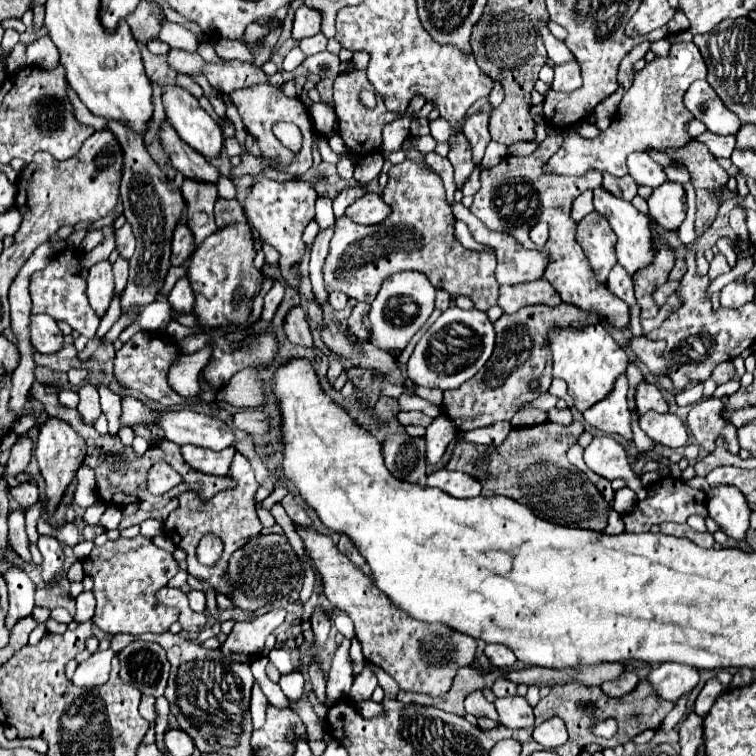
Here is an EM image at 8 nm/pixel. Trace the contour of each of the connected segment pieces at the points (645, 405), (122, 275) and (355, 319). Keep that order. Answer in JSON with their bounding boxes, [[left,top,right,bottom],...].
[[635,382,669,414],[113,258,129,294],[347,302,369,338]]

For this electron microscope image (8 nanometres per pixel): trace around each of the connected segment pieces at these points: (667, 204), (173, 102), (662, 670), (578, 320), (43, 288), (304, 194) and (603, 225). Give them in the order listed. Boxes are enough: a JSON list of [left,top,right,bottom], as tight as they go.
[[647,182,685,232],[163,86,223,158],[649,662,699,702],[443,304,599,432],[31,248,99,338],[245,178,317,290],[575,212,617,286]]

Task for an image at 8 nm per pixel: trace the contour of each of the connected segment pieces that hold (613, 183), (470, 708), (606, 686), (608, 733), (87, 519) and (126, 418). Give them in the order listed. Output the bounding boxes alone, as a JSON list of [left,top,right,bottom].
[[601,174,637,200],[465,692,497,722],[601,672,639,698],[593,720,617,738],[83,500,107,526],[121,396,153,424]]

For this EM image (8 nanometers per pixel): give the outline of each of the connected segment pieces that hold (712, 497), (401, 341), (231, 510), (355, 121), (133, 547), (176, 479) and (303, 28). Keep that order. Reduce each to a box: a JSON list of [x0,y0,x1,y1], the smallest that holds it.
[[707,488,749,540],[369,272,435,350],[163,452,261,596],[333,70,425,154],[83,538,179,634],[147,460,183,496],[293,4,321,40]]

